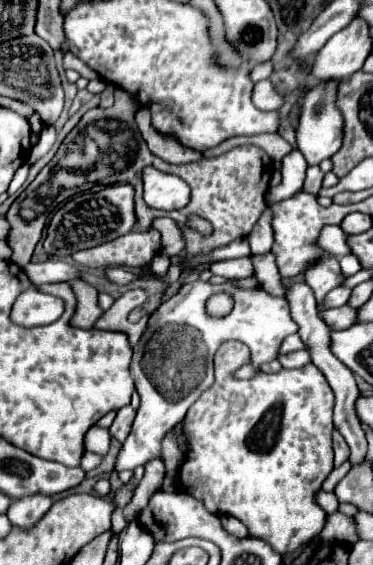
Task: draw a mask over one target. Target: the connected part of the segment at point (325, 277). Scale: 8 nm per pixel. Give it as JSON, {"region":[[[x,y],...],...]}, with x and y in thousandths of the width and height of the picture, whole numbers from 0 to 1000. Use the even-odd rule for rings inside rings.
{"region":[[[882,453],[882,457],[861,457],[861,464],[850,464],[850,471],[834,471],[818,481],[818,499],[839,510],[839,520],[850,527],[850,549],[855,549],[855,556],[866,556],[871,552],[866,531],[871,531],[877,517],[914,506],[925,499],[925,488],[914,485],[909,464]]]}

